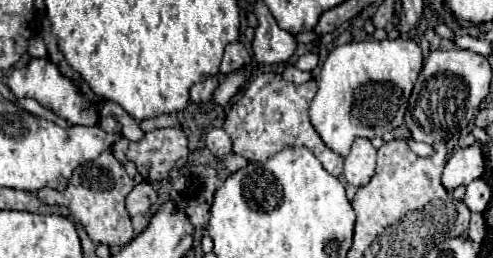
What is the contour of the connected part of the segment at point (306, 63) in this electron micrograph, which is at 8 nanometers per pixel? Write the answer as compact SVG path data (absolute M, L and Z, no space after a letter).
M307 52L300 56L294 66L298 70L304 70L304 72L310 72L314 66L317 66L319 62L319 57L316 53Z

